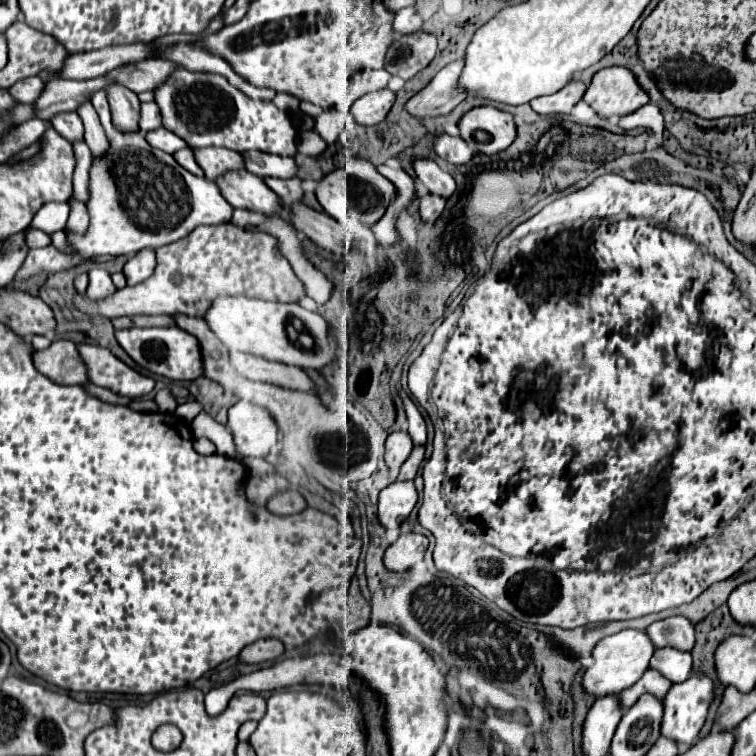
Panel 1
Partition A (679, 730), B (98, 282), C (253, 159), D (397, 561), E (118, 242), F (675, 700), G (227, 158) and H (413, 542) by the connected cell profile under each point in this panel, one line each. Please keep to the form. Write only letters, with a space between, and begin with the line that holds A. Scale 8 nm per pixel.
A F
B
C
D H
E
G

